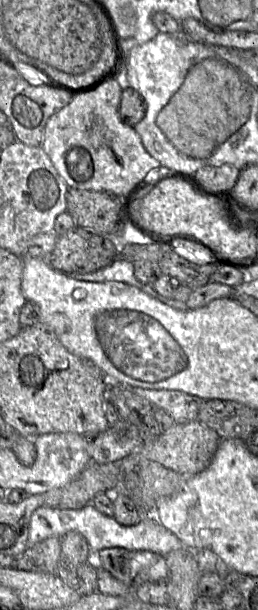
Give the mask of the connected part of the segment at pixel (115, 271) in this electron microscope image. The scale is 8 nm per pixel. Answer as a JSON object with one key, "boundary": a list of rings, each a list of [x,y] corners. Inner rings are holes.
{"boundary":[[[115,259],[110,265],[98,271],[86,274],[65,273],[69,277],[86,282],[119,281],[130,284],[154,299],[177,310],[188,310],[185,302],[170,299],[157,293],[152,285],[146,285],[138,281],[134,276],[134,265],[123,259]]]}

